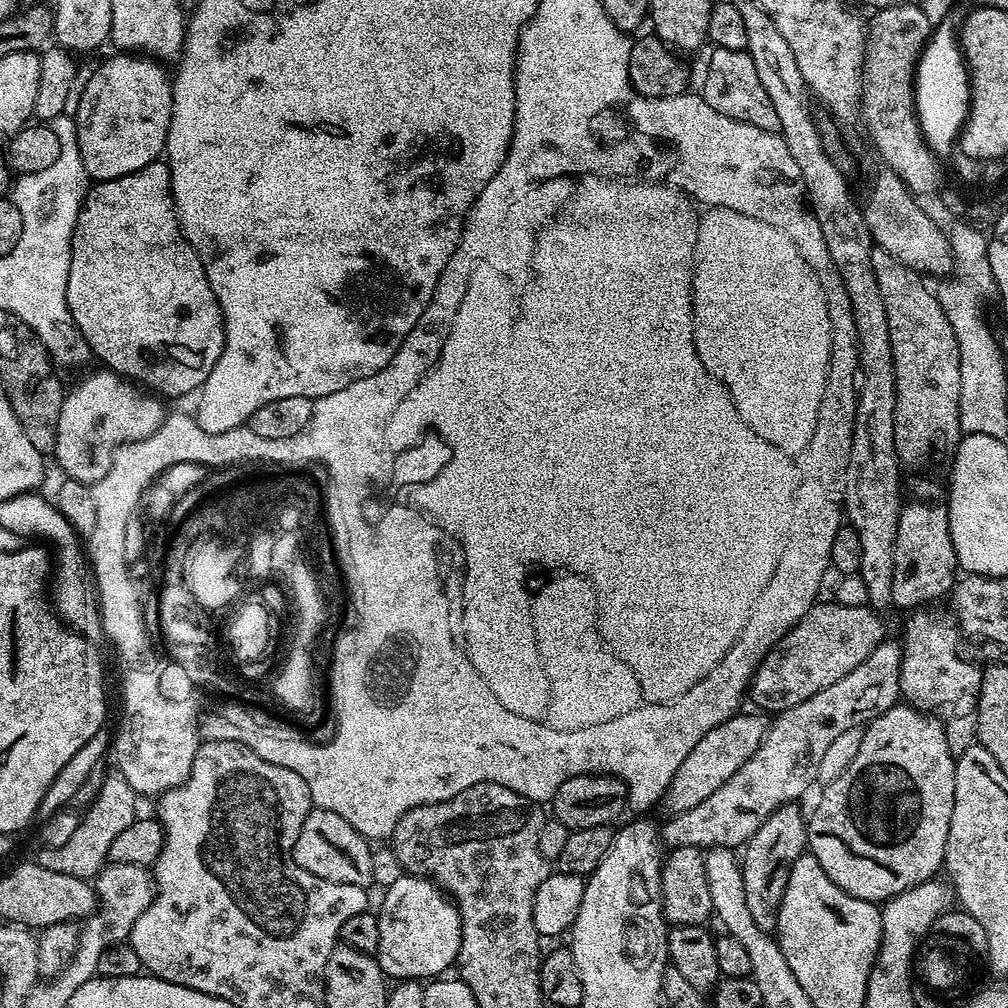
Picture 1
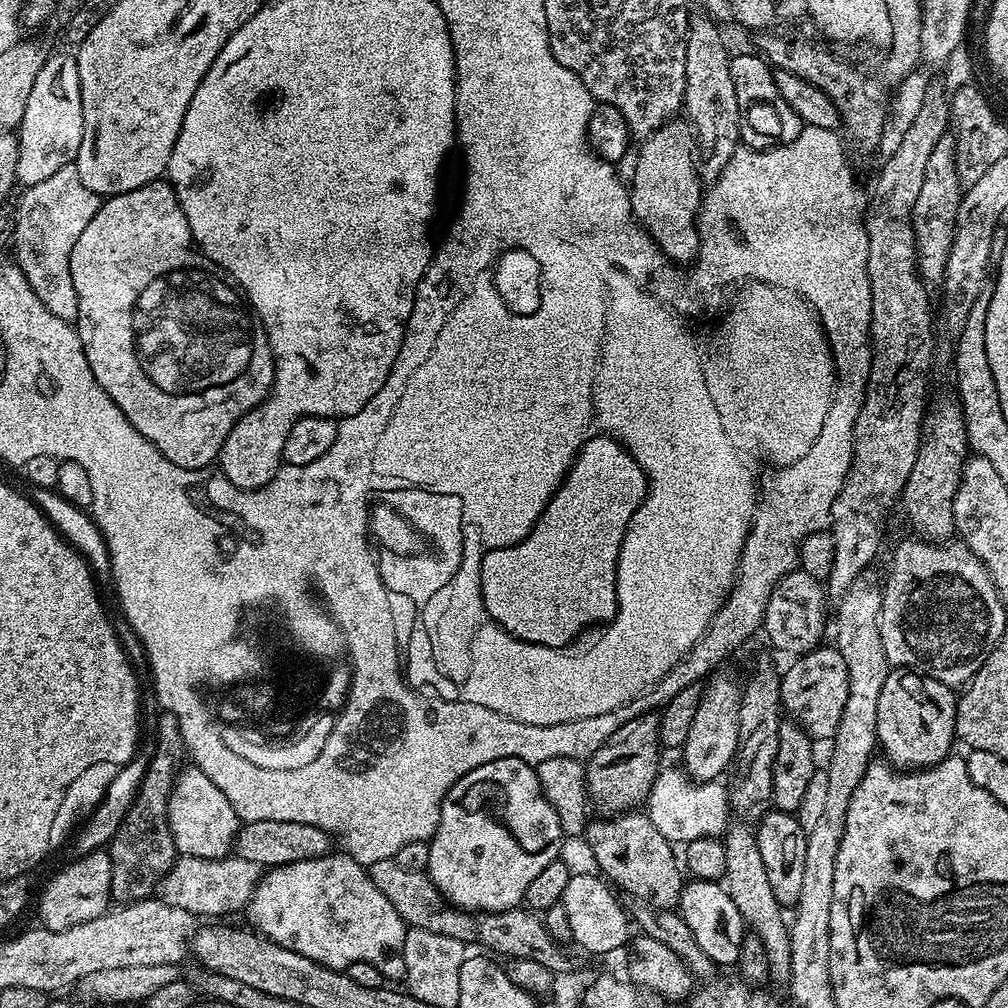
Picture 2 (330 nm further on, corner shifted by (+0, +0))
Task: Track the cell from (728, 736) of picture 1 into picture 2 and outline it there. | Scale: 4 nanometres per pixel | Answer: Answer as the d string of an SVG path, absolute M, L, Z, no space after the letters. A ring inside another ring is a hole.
M816 646L803 655L797 655L792 665L782 672L780 677L780 703L783 711L789 712L791 719L799 724L809 736L817 741L831 741L838 730L838 722L842 718L842 706L846 706L846 694L848 693L848 671L842 654L835 646Z

